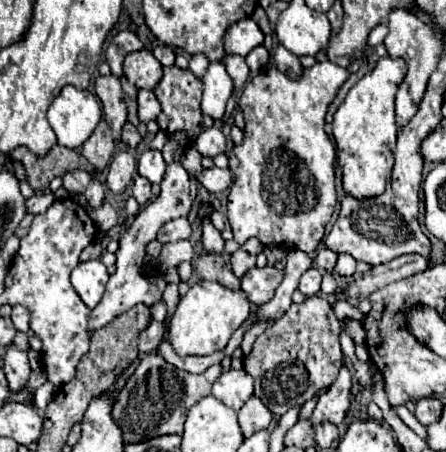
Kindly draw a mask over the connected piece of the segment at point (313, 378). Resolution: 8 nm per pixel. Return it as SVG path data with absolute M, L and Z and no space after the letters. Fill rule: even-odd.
M310 296L302 304L292 304L278 322L256 338L252 352L244 358L244 370L254 378L254 396L258 396L274 416L286 414L290 406L314 400L320 390L334 384L342 366L344 356L338 334L340 322L324 298Z

